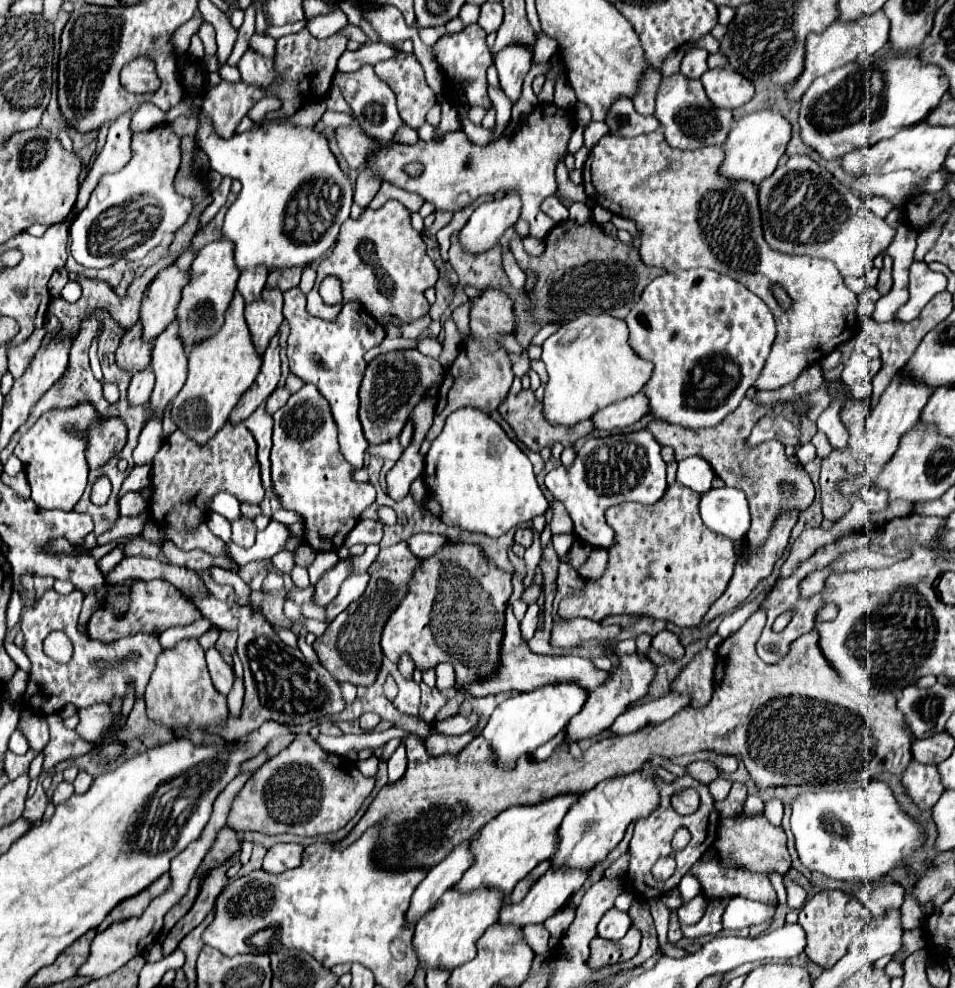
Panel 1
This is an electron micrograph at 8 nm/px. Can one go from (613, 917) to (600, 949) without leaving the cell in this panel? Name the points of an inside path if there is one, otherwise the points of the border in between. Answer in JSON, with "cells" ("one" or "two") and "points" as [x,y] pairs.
{"cells":"two","points":[[598,935],[602,936],[602,939],[621,941],[621,938],[623,938],[623,936],[627,934],[629,928],[631,928],[632,925]]}

